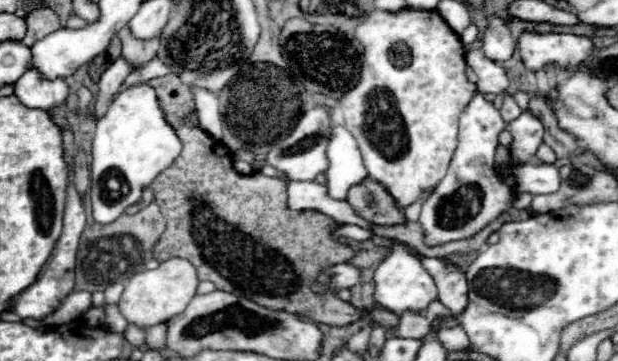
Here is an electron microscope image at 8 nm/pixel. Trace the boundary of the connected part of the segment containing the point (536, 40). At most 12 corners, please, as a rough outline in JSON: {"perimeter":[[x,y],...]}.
{"perimeter":[[532,33],[518,37],[530,71],[548,63],[576,69],[594,51],[588,37]]}

